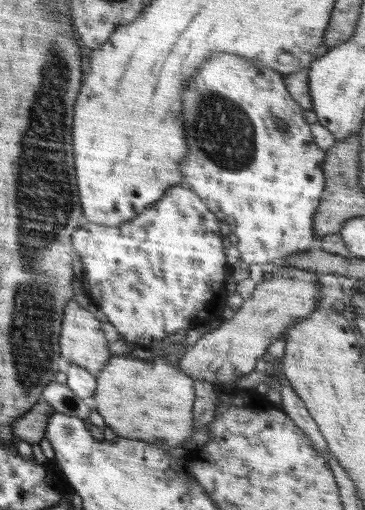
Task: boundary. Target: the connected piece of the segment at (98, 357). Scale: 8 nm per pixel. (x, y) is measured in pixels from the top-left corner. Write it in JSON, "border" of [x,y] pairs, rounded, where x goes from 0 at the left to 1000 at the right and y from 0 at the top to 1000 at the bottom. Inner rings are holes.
{"border":[[[205,588],[186,592],[181,604],[167,686],[178,714],[233,722],[258,739],[310,702],[277,631]]]}

